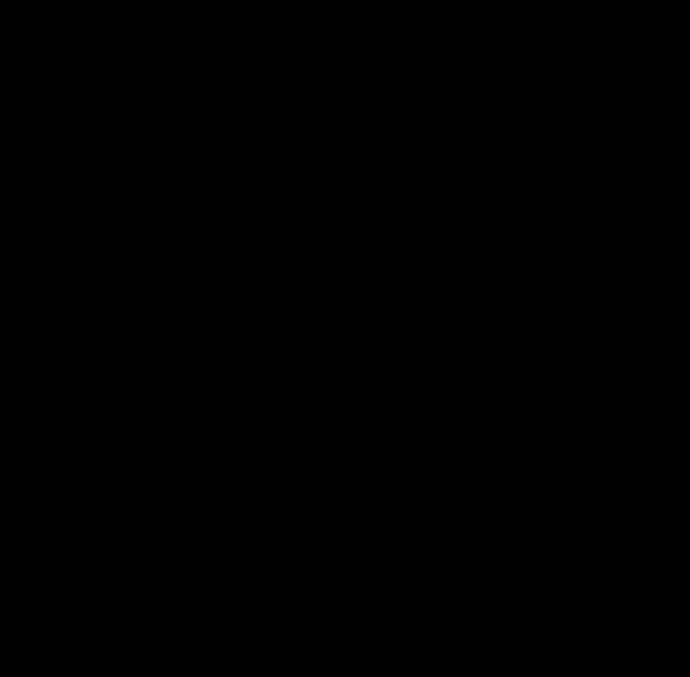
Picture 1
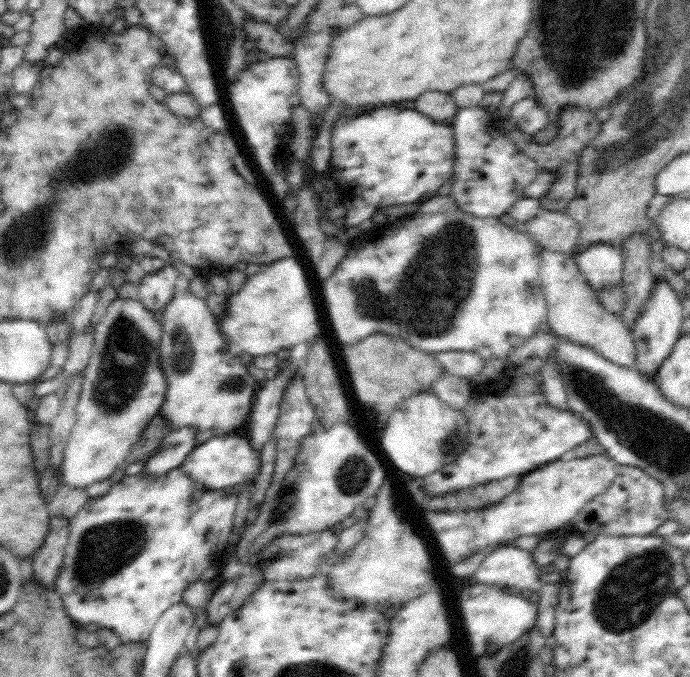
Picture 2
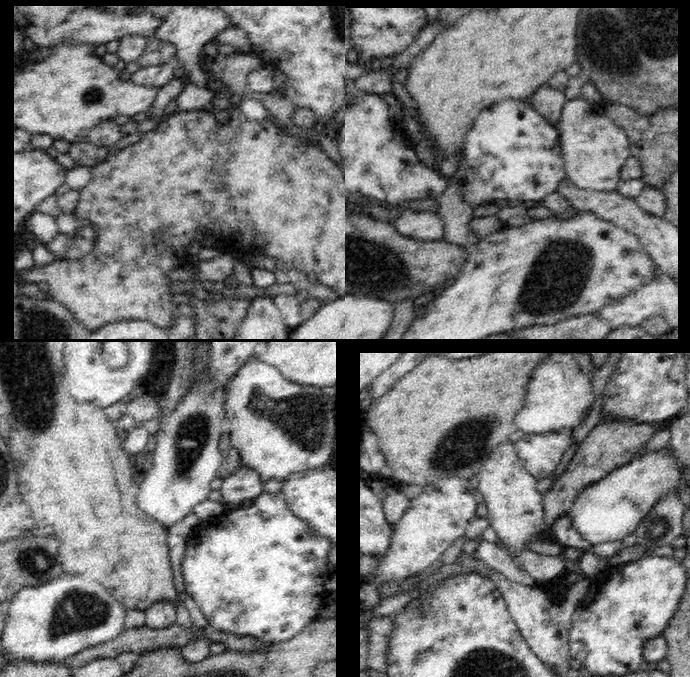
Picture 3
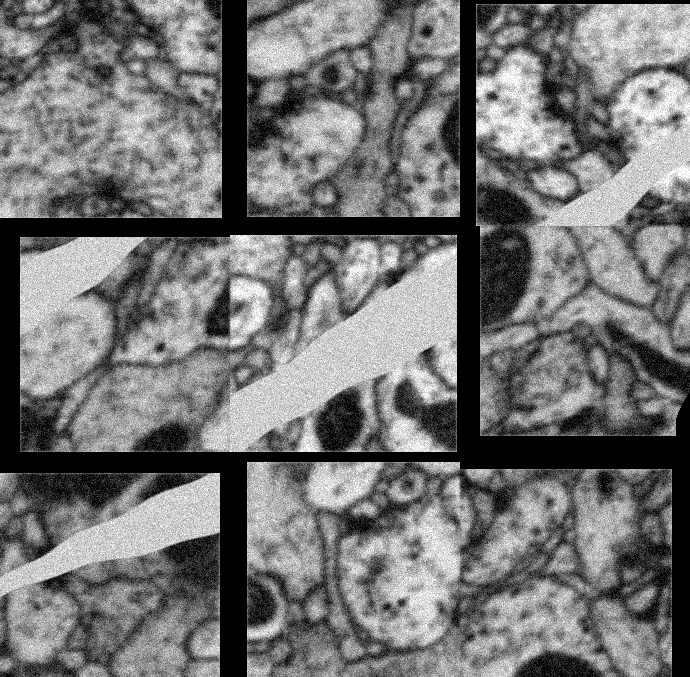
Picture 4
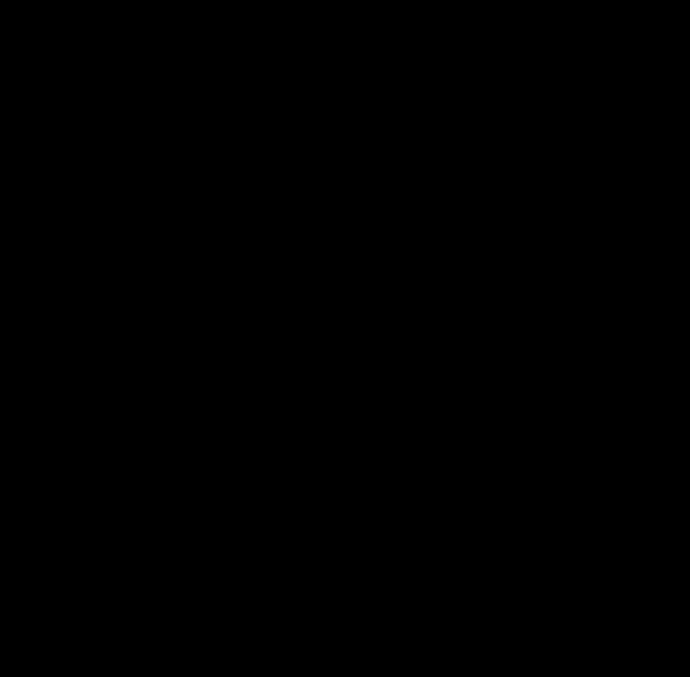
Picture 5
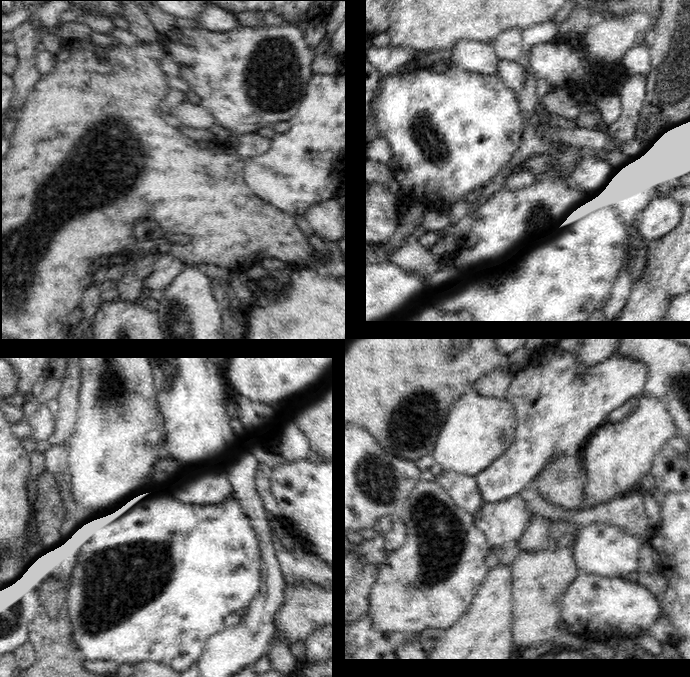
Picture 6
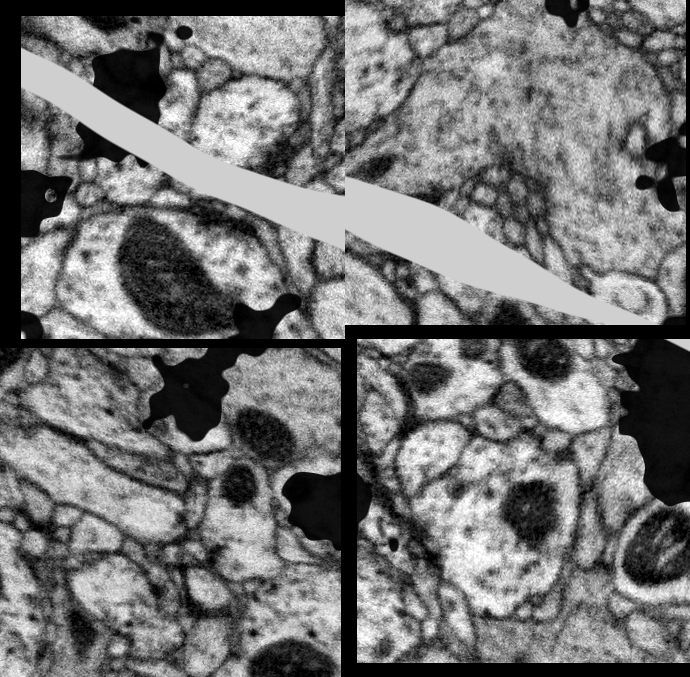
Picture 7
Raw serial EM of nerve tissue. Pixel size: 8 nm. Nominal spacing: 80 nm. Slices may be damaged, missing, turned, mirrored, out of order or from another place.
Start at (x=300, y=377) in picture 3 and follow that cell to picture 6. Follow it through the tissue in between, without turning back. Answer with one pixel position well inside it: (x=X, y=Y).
(x=327, y=319)

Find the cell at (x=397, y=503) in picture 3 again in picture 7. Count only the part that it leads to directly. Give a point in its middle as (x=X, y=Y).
(x=383, y=467)

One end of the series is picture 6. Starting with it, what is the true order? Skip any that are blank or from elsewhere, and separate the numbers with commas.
6, 2, 7, 4, 3

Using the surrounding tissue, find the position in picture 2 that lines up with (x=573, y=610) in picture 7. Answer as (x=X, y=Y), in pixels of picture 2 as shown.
(x=53, y=631)

